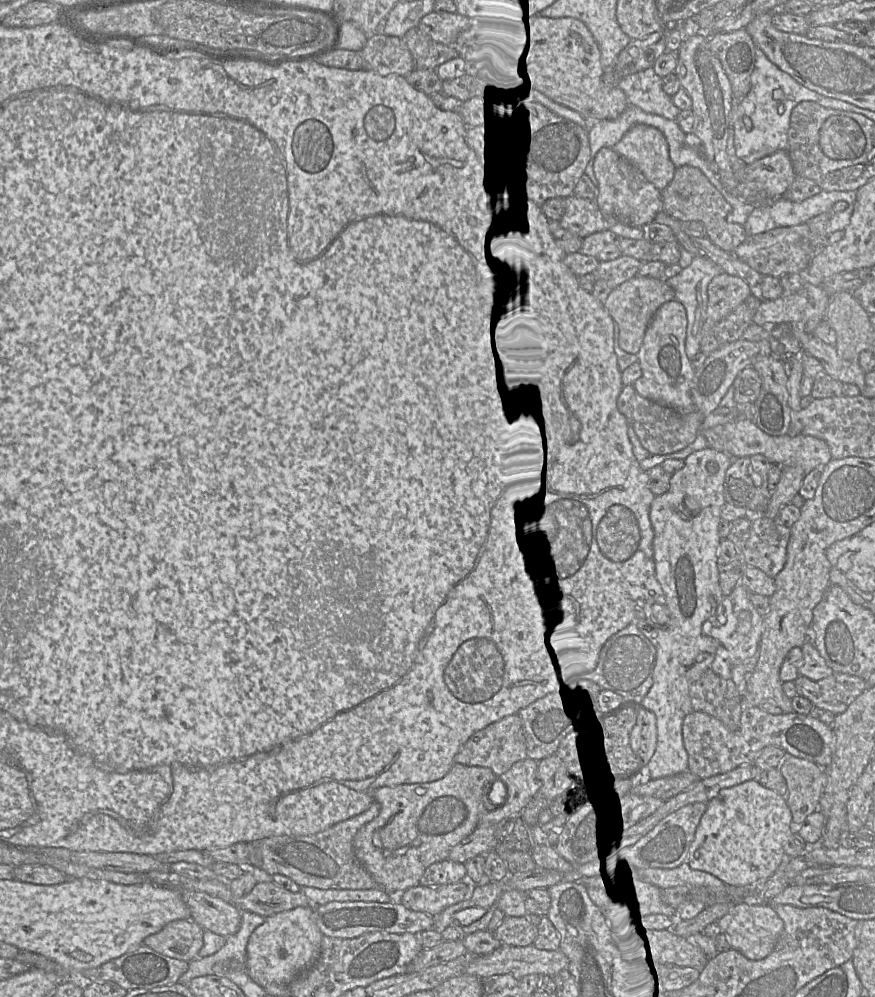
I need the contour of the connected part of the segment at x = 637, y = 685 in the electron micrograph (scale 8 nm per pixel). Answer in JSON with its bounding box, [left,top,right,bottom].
[591,623,655,706]

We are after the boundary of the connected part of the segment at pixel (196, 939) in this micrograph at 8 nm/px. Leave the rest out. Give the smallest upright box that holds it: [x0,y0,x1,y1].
[142,919,204,962]

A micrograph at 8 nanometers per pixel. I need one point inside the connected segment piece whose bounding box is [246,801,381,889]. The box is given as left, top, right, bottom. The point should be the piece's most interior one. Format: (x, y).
(326, 860)

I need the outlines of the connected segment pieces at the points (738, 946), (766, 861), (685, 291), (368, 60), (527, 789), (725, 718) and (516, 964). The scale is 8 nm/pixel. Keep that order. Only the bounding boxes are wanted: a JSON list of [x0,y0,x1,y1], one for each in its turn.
[[718,903,784,961],[687,780,796,886],[666,255,722,360],[359,33,415,76],[478,757,542,825],[690,669,745,731],[464,944,568,979]]

